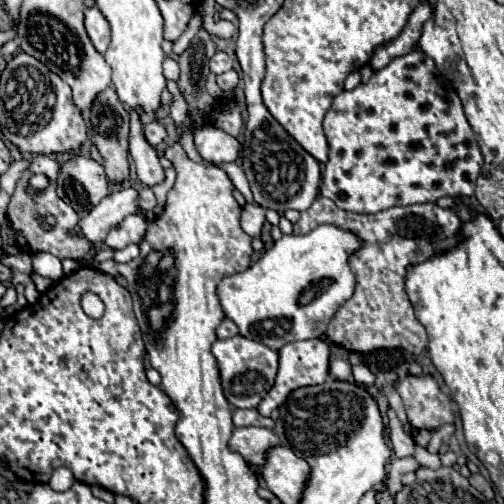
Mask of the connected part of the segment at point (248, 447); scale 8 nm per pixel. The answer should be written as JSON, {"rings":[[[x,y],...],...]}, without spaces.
{"rings":[[[255,426],[235,428],[229,438],[229,448],[233,452],[239,452],[245,458],[245,462],[255,470],[263,466],[265,452],[275,444],[279,444],[279,440],[271,430]]]}

